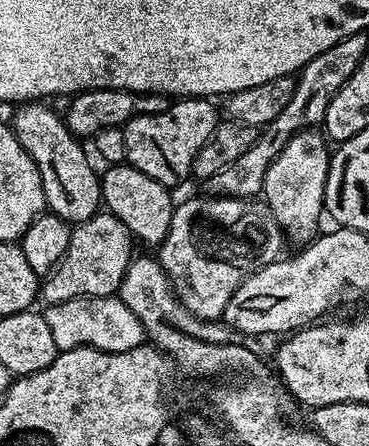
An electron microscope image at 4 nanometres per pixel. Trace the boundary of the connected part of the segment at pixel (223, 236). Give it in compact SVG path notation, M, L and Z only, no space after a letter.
M204 195L193 196L182 204L180 201L174 207L171 226L159 245L159 259L174 294L190 317L197 319L198 316L201 320L220 321L225 315L227 302L231 302L231 294L235 294L235 290L248 276L278 260L282 255L281 247L287 244L287 240L279 222L275 222L275 218L269 212L269 205L260 199Z

